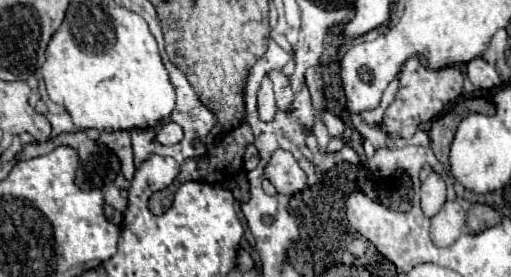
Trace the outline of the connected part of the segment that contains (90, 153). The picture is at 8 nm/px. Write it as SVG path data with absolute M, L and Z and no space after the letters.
M84 132L60 134L44 144L36 144L36 142L26 144L20 150L18 160L30 160L40 154L48 154L50 150L54 150L58 146L70 146L78 152L80 168L76 174L76 184L82 190L94 190L94 188L110 186L114 182L118 168L120 168L118 158L106 146L100 146L98 142L90 140Z

